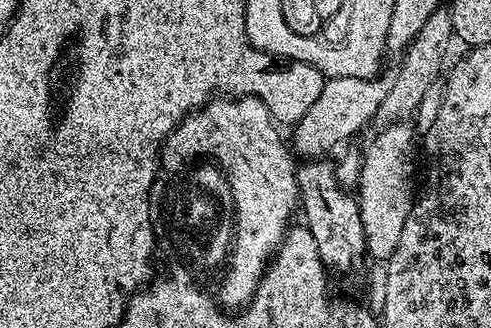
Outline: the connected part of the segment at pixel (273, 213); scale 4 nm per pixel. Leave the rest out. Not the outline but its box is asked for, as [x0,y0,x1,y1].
[160,96,300,308]

